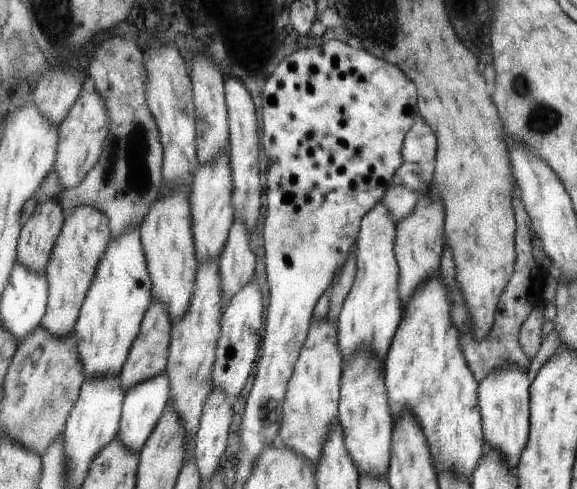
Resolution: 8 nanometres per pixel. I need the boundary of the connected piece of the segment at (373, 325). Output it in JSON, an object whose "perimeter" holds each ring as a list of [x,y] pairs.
{"perimeter":[[[377,205],[377,209],[365,217],[365,225],[361,225],[361,237],[357,237],[355,279],[337,319],[337,341],[340,342],[345,363],[355,349],[371,349],[379,359],[384,360],[399,329],[403,303],[400,266],[393,249],[395,230],[396,222],[385,205]]]}

